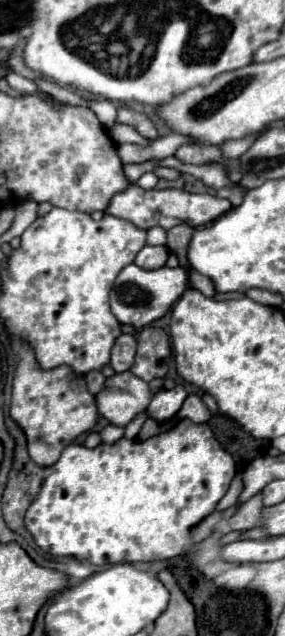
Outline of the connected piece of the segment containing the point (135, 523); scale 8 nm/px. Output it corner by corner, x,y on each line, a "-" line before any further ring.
180,420
172,430
162,432
160,436
148,438
144,442
140,440
118,440
114,446
108,444
100,444
98,448
86,448
80,444
72,444
68,446
60,460
48,468
48,476
44,478
44,484
40,488
40,494
36,496
36,500
32,502
32,506
26,512
26,528
28,532
34,536
34,542
48,554
52,556
74,556
78,560
88,560
92,564
104,566
104,564
118,564
118,562
148,562
148,560
166,560
166,558
174,558
184,554
190,546
190,528
196,526
200,520
204,520
208,514
214,512
218,500
228,492
232,478
236,476
236,464
232,460
232,456
216,442
212,430
208,424
194,424
192,420

